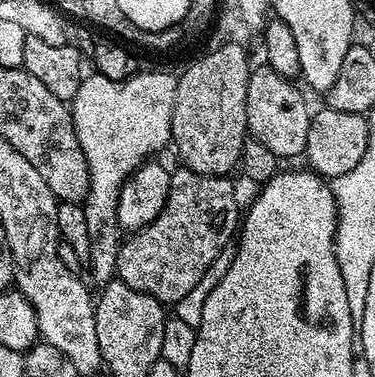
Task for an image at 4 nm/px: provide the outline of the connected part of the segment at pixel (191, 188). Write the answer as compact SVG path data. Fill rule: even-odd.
M178 167L178 170L175 168L170 174L170 190L164 211L160 211L160 215L156 215L152 223L148 223L143 229L133 230L123 240L118 252L117 280L128 283L128 287L136 287L136 291L144 291L144 295L152 295L166 307L184 300L190 292L193 294L200 279L204 279L204 271L212 267L220 251L228 248L240 229L238 197L234 194L234 185L230 181L229 176L213 177L197 174L185 167Z

